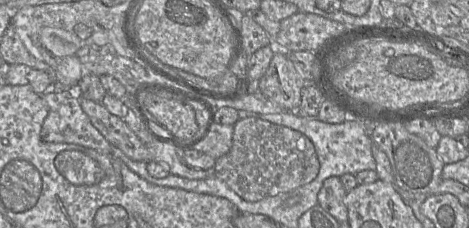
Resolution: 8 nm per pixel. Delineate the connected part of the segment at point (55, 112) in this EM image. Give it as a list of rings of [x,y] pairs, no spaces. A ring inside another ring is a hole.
[[[53,83],[53,87],[42,96],[48,106],[48,115],[41,129],[41,138],[43,141],[77,144],[95,149],[107,155],[113,154],[113,146],[93,126],[89,117],[82,110],[79,103],[79,96],[73,89],[61,88]]]

